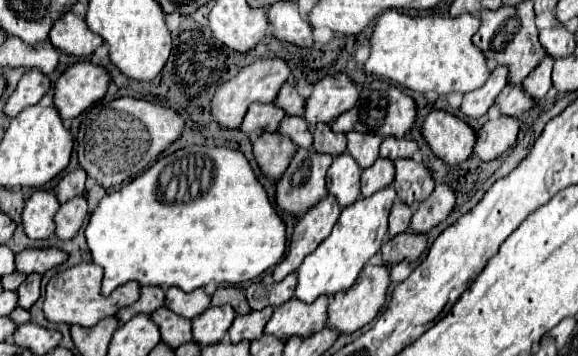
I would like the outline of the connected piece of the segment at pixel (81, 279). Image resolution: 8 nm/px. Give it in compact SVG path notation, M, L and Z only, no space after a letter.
M80 263L56 273L46 285L46 299L44 299L44 315L52 323L68 323L68 325L82 325L92 327L98 321L116 315L120 307L132 305L140 295L140 283L128 281L112 291L108 297L102 295L102 277L104 269L96 263Z

